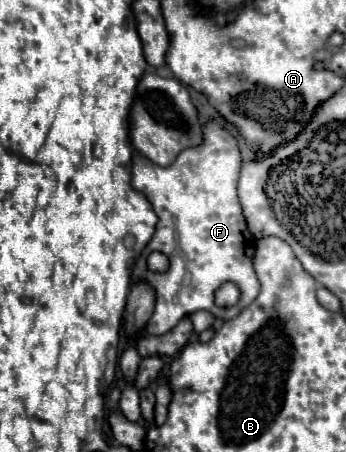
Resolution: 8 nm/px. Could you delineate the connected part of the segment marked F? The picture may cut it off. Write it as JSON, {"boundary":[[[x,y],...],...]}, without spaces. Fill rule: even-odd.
{"boundary":[[[216,122],[206,124],[202,132],[204,144],[198,148],[186,148],[168,168],[152,164],[142,154],[134,156],[132,186],[146,194],[158,216],[156,232],[140,254],[132,276],[132,280],[148,276],[148,280],[156,284],[156,310],[146,324],[148,334],[164,334],[184,316],[198,310],[208,310],[214,316],[230,320],[236,312],[240,312],[240,308],[246,308],[260,290],[252,268],[254,236],[246,228],[236,194],[242,164],[238,142]],[[152,252],[162,252],[168,256],[166,272],[148,270],[146,258]],[[226,282],[238,286],[240,300],[230,308],[220,308],[214,302],[214,292]]]}

